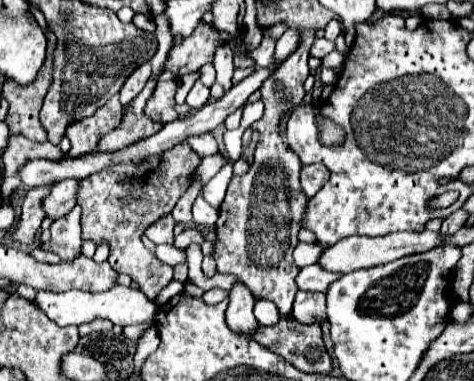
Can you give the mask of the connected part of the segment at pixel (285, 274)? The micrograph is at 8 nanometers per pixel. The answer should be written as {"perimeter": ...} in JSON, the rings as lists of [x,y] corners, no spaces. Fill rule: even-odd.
{"perimeter":[[[304,30],[302,32],[302,44],[300,44],[298,52],[294,52],[294,56],[290,56],[290,60],[286,60],[286,64],[282,64],[282,68],[278,68],[264,82],[264,86],[262,86],[264,116],[258,122],[252,124],[252,130],[256,130],[260,134],[258,144],[256,144],[256,152],[254,152],[254,162],[250,164],[250,170],[244,176],[230,180],[226,198],[220,206],[220,218],[216,222],[218,240],[216,240],[214,260],[216,260],[218,272],[238,276],[238,280],[242,280],[254,292],[254,296],[272,300],[284,316],[292,316],[292,302],[294,302],[294,296],[298,292],[296,276],[298,276],[300,268],[292,262],[292,252],[298,244],[298,232],[302,228],[308,198],[304,196],[304,192],[300,188],[300,168],[302,168],[302,164],[300,164],[298,156],[288,146],[284,146],[284,142],[280,138],[278,124],[286,114],[290,114],[304,100],[304,80],[308,78],[308,52],[310,52],[312,42],[314,42],[314,30]],[[278,84],[284,86],[282,92],[278,92]]]}

